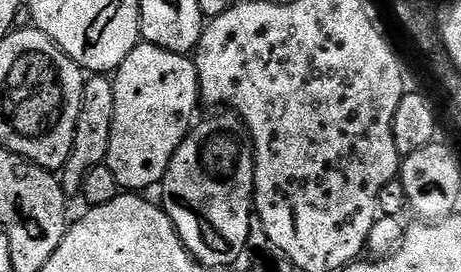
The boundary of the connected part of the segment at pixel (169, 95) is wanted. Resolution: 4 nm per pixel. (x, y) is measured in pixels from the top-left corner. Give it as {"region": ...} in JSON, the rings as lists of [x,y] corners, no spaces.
{"region":[[[140,43],[114,70],[115,114],[113,115],[113,131],[105,164],[113,171],[120,190],[147,191],[160,184],[167,173],[169,163],[177,151],[177,147],[185,140],[196,120],[195,108],[200,108],[199,72],[195,70],[195,62],[190,56],[165,51],[156,45]]]}

